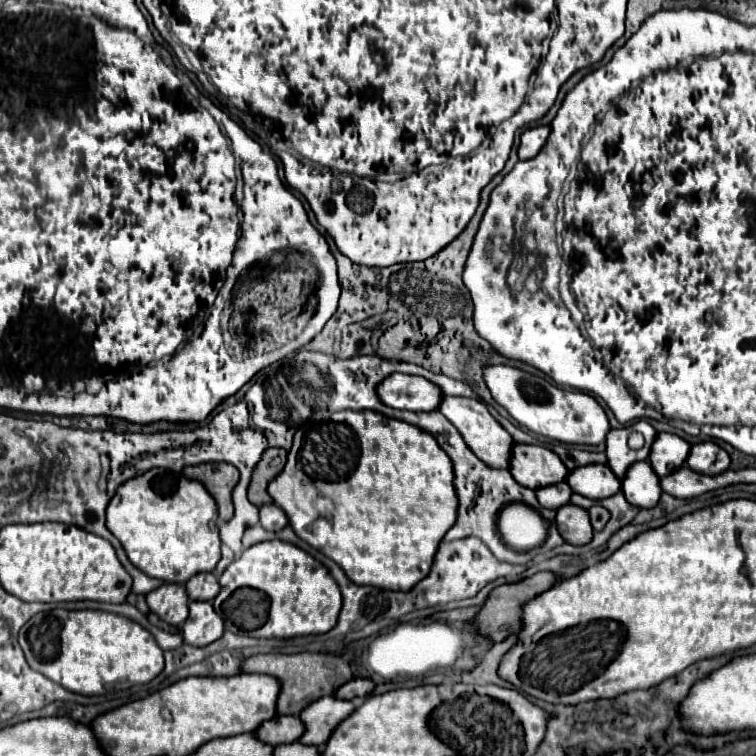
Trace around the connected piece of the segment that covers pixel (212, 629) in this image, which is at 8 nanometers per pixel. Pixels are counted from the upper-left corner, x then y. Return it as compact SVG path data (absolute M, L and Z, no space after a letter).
M190 602L190 616L184 622L184 642L192 646L208 646L222 636L224 622L210 602Z

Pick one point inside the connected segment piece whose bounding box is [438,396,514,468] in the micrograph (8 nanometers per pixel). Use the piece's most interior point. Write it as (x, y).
(487, 439)

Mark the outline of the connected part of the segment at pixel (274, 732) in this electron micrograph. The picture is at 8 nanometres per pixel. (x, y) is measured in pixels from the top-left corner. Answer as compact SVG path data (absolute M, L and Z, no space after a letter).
M276 716L268 722L264 722L258 730L256 736L272 746L296 742L304 734L304 724L298 716Z

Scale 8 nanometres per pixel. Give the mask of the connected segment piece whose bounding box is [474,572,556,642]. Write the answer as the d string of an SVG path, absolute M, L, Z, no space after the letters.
M538 572L538 574L534 574L534 576L526 578L526 580L520 580L516 584L502 584L488 596L488 600L484 602L484 606L482 606L480 614L476 616L474 624L478 626L480 634L484 634L484 636L490 634L494 642L502 642L510 634L520 632L520 628L522 628L522 606L528 600L532 600L534 596L546 592L554 584L556 584L556 574L552 574L552 572Z

